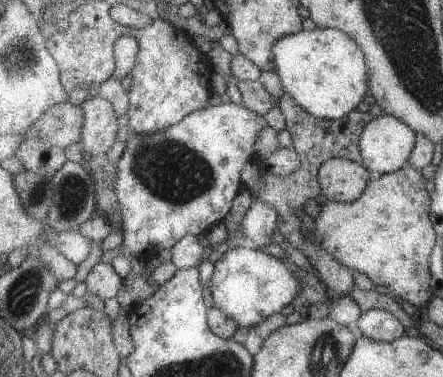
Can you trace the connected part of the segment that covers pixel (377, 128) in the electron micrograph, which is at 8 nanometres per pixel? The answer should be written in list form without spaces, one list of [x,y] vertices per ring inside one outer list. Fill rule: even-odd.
[[[392,115],[371,120],[361,136],[364,166],[374,175],[392,174],[404,168],[416,148],[416,133]]]

